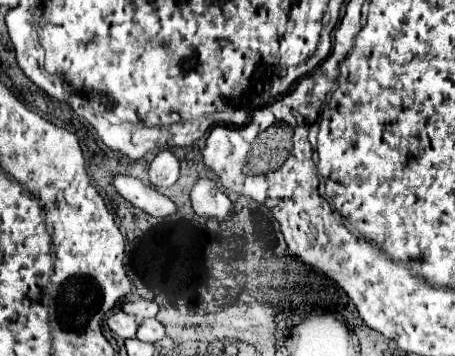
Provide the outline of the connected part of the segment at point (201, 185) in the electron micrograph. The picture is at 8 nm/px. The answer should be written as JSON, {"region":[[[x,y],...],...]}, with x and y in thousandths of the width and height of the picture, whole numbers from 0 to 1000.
{"region":[[[440,497],[426,514],[426,525],[418,537],[418,559],[422,559],[422,581],[426,581],[431,604],[453,610],[453,615],[475,610],[475,615],[492,621],[514,593],[510,565],[497,553],[497,542],[488,542],[479,514],[457,497]]]}

